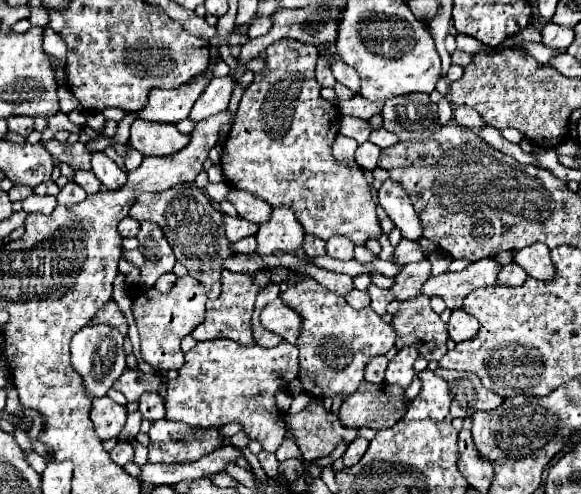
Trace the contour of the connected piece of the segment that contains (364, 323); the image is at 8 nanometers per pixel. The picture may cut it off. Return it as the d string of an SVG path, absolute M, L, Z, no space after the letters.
M304 276L304 280L300 284L296 284L296 286L288 286L288 290L282 294L282 300L288 306L292 306L294 310L298 310L302 320L304 320L300 338L296 342L296 346L300 350L300 374L298 374L298 378L300 378L304 390L310 396L316 396L316 398L330 396L332 398L336 392L340 392L342 396L348 396L348 394L356 392L356 388L364 380L366 364L374 356L384 356L394 346L396 332L394 332L394 328L390 324L386 324L382 320L382 316L378 316L372 308L354 310L342 296L336 296L334 292L320 286L310 276Z

